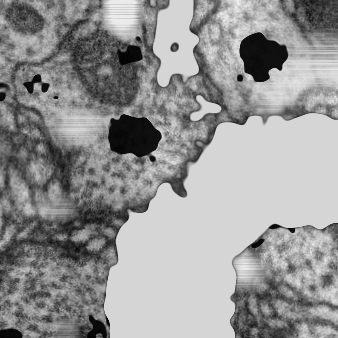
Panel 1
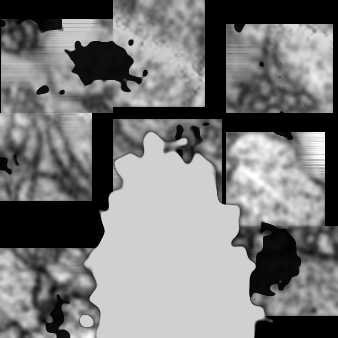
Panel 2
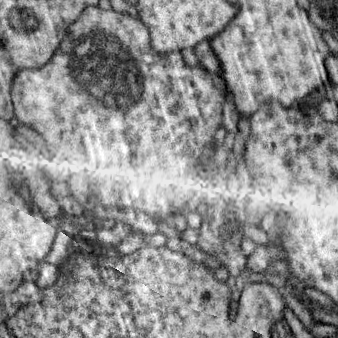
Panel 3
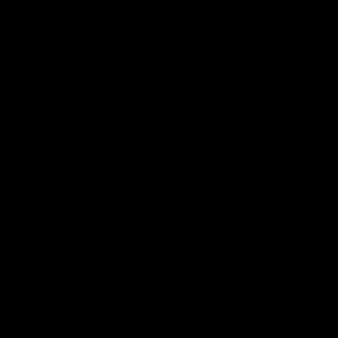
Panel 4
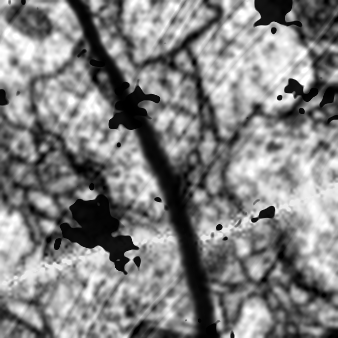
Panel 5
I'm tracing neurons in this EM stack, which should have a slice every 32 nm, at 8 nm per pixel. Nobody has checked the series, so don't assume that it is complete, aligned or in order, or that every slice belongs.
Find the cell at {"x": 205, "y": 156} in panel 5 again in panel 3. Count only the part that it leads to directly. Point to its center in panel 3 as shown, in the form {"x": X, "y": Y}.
{"x": 232, "y": 115}

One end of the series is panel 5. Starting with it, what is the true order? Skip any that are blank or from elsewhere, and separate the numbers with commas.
5, 1, 3, 2

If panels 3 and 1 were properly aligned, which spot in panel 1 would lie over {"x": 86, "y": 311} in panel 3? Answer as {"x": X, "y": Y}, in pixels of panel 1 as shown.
{"x": 26, "y": 289}

